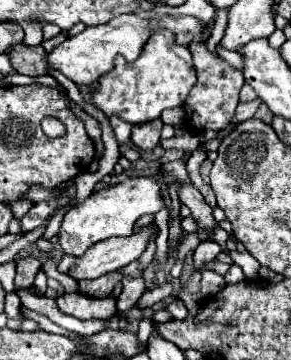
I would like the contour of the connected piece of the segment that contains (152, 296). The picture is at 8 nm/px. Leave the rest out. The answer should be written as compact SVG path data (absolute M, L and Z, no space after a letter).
M169 283L161 285L161 287L155 287L155 289L147 289L147 291L139 297L139 301L135 303L135 307L139 307L139 309L153 307L153 305L159 303L161 299L165 299L167 295L171 295L171 285L169 285Z

